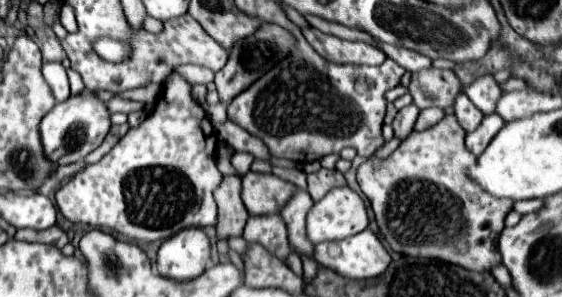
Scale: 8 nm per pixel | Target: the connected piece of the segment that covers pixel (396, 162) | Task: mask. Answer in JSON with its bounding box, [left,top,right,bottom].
[358,116,512,272]

